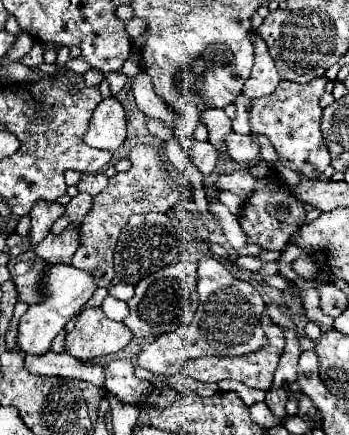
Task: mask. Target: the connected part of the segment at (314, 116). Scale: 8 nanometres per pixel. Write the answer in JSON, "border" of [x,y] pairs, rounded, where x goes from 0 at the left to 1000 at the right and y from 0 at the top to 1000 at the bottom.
{"border":[[[911,177],[871,195],[808,186],[785,214],[716,232],[711,278],[716,278],[722,306],[768,315],[797,361],[808,370],[825,370],[877,411],[911,411],[928,398],[928,389],[946,379],[946,352],[940,352],[940,338],[917,301],[923,251],[911,241],[917,223],[928,218],[934,191],[940,191],[934,177]]]}

